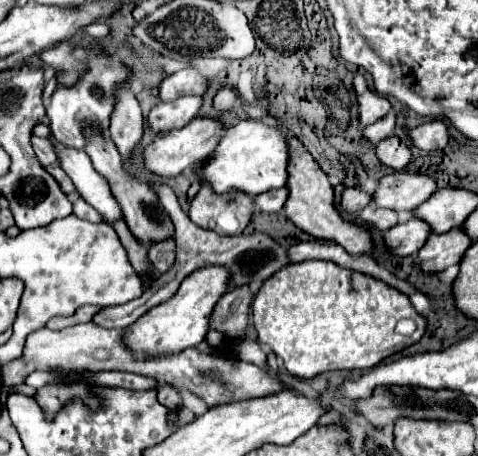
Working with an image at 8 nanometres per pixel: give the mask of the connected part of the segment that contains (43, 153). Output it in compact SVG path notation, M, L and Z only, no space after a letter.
M34 137L32 139L34 143L34 153L38 157L38 161L42 163L42 167L48 167L48 165L58 165L58 155L54 151L54 145L50 143L50 139L40 139L40 137Z

